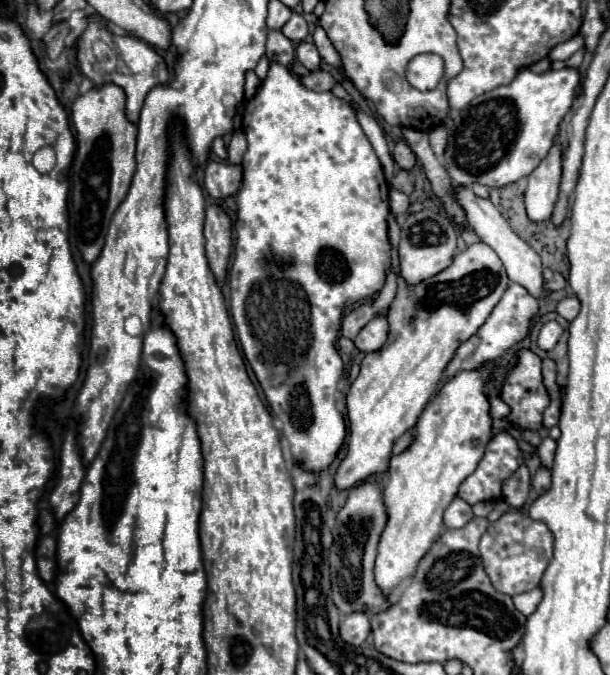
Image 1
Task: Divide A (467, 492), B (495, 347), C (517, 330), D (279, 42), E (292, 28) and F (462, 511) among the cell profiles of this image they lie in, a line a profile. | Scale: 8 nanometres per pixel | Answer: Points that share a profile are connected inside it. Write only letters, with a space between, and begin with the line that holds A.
A
B C
D
E
F

